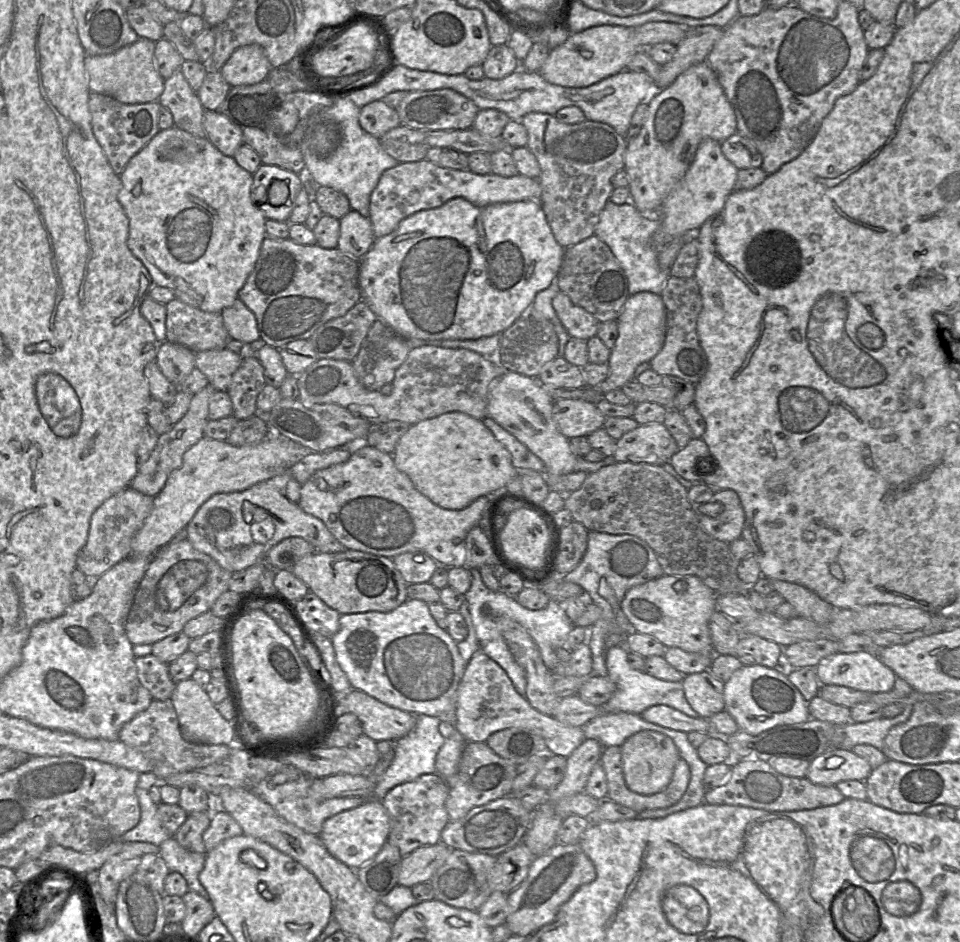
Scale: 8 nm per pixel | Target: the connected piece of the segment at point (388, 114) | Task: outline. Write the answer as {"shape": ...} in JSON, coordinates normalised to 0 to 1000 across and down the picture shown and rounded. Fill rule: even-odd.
{"shape":[[[393,106],[375,115],[374,132],[380,140],[395,148],[405,138],[417,134],[418,128],[411,115]]]}

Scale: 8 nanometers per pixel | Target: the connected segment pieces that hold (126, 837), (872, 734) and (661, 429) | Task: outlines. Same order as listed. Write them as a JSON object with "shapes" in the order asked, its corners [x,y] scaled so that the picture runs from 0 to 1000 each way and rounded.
{"shapes":[[[[142,835],[141,843],[146,857],[146,870],[140,879],[121,892],[129,894],[154,894],[167,898],[169,894],[177,889],[177,885],[169,876],[164,863],[165,854],[157,849],[154,839]]],[[[945,747],[931,762],[916,762],[899,768],[885,766],[879,770],[880,783],[876,794],[886,796],[891,791],[905,790],[918,796],[926,775],[932,770],[944,766],[948,762],[950,753],[951,748]]],[[[691,449],[665,451],[642,469],[642,490],[691,494],[708,478]]]]}

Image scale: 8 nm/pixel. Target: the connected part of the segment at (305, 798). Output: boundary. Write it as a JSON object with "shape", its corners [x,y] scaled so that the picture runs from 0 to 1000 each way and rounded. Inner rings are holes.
{"shape":[[[317,824],[310,828],[295,832],[285,832],[282,829],[272,829],[261,840],[273,849],[281,854],[285,860],[301,874],[308,876],[320,884],[332,887],[338,872],[354,862],[375,856],[381,850],[376,846],[352,846],[338,850],[325,849],[322,845],[322,837],[325,829],[331,826]]]}

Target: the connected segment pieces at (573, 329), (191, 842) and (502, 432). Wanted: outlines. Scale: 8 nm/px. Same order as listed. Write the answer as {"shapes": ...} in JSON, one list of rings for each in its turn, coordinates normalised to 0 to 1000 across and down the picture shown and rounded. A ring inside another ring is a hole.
{"shapes":[[[[583,309],[576,316],[575,325],[594,359],[613,361],[621,357],[625,342],[609,328],[599,324],[591,312]]],[[[207,861],[196,864],[193,873],[180,889],[193,901],[215,907],[211,884],[218,878],[220,865],[221,863],[218,861]]],[[[505,442],[502,448],[513,459],[515,464],[531,480],[534,495],[539,499],[553,498],[561,502],[569,502],[569,496],[565,488],[516,446],[509,442]]]]}

